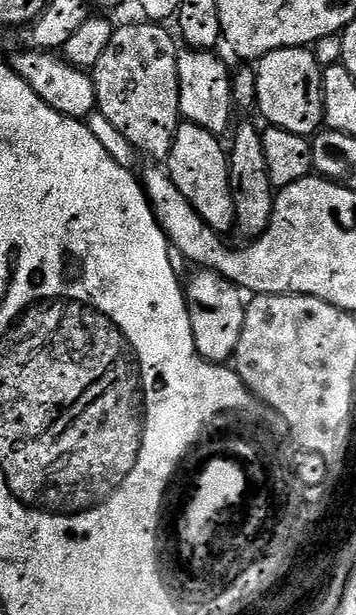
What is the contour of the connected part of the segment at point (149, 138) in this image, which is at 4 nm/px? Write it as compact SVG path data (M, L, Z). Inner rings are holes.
M145 23L146 25L118 25L104 55L92 66L94 90L96 91L97 112L131 145L139 149L146 157L155 157L155 162L162 163L169 158L176 131L183 120L180 111L180 79L178 78L179 42L175 34L166 30L162 23Z

